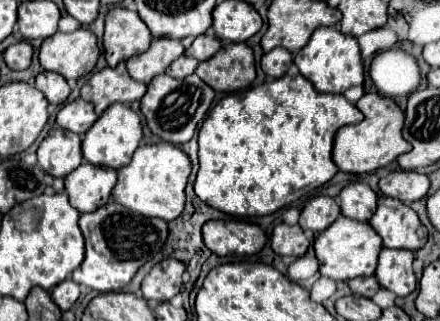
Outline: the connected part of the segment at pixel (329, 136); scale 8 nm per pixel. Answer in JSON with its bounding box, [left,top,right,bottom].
[195,74,363,216]

